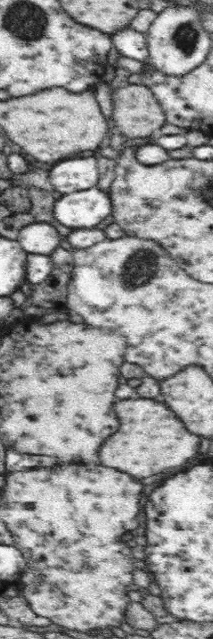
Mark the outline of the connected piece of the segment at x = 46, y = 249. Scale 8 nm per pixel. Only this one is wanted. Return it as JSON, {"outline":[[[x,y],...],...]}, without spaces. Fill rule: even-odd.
{"outline":[[[34,221],[20,230],[17,241],[27,253],[51,256],[60,247],[61,238],[54,226]]]}

